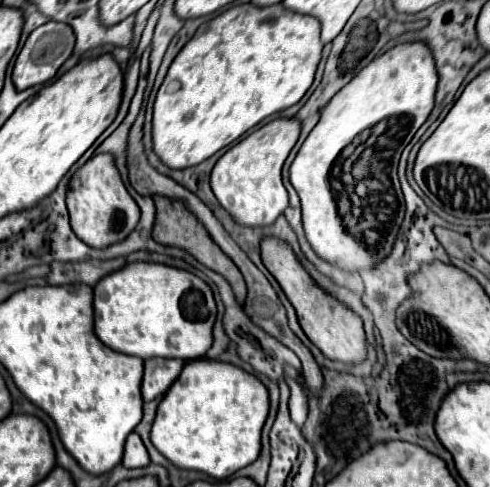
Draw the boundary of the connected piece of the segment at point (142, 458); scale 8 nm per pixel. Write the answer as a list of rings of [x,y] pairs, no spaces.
[[[131,433],[131,435],[127,437],[121,465],[123,465],[125,469],[137,469],[137,467],[147,467],[147,465],[149,465],[147,449],[145,449],[145,445],[143,445],[143,441],[139,439],[137,433]]]

